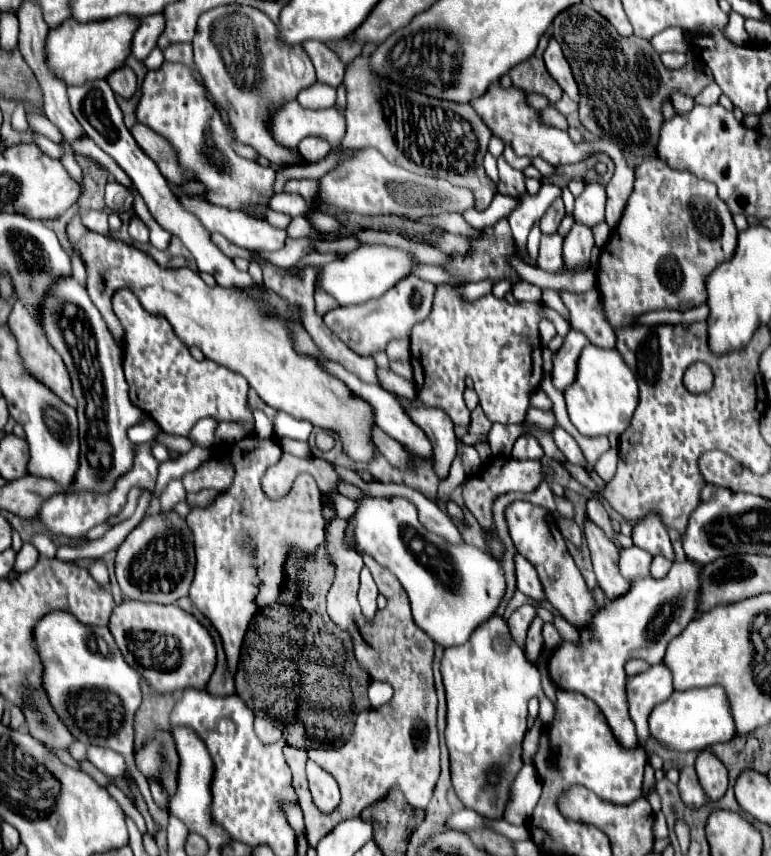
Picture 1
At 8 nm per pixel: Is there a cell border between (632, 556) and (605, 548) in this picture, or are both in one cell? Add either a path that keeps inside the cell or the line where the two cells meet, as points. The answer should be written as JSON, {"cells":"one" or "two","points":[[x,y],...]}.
{"cells":"two","points":[[618,548],[618,566],[621,575],[627,581],[630,581],[630,584]]}

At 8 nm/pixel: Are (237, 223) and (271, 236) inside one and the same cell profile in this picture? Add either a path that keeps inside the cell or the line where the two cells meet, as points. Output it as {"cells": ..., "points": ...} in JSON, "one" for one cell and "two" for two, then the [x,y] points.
{"cells":"one","points":[[254,239]]}

